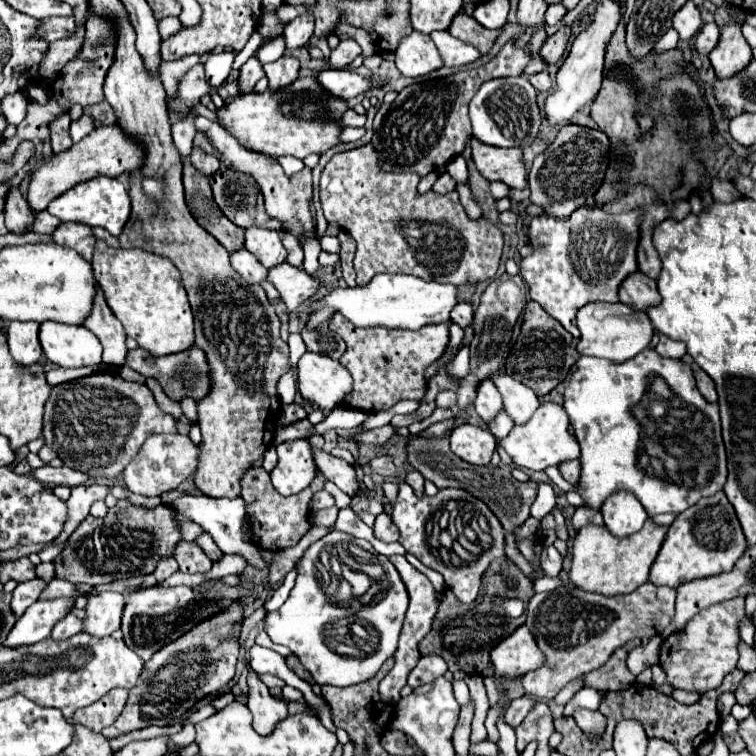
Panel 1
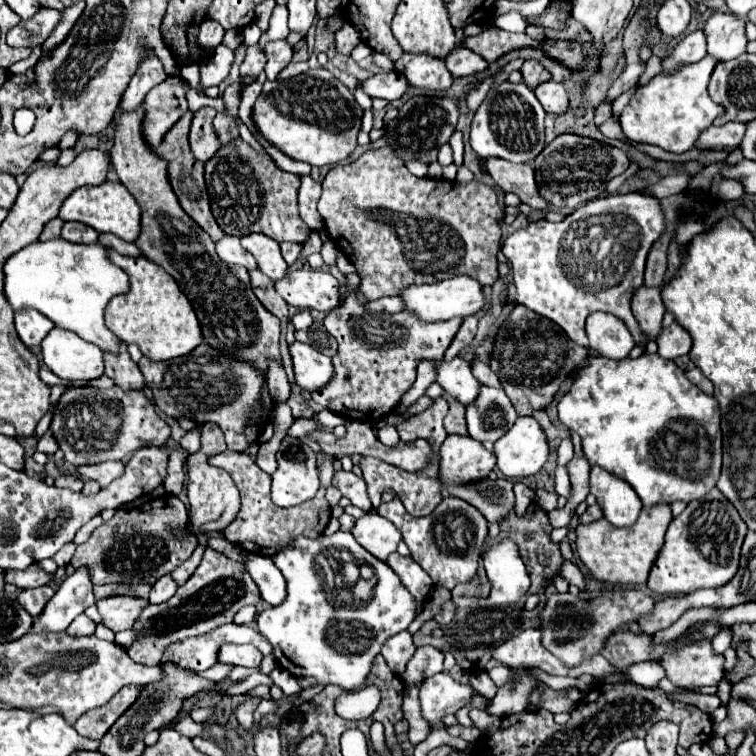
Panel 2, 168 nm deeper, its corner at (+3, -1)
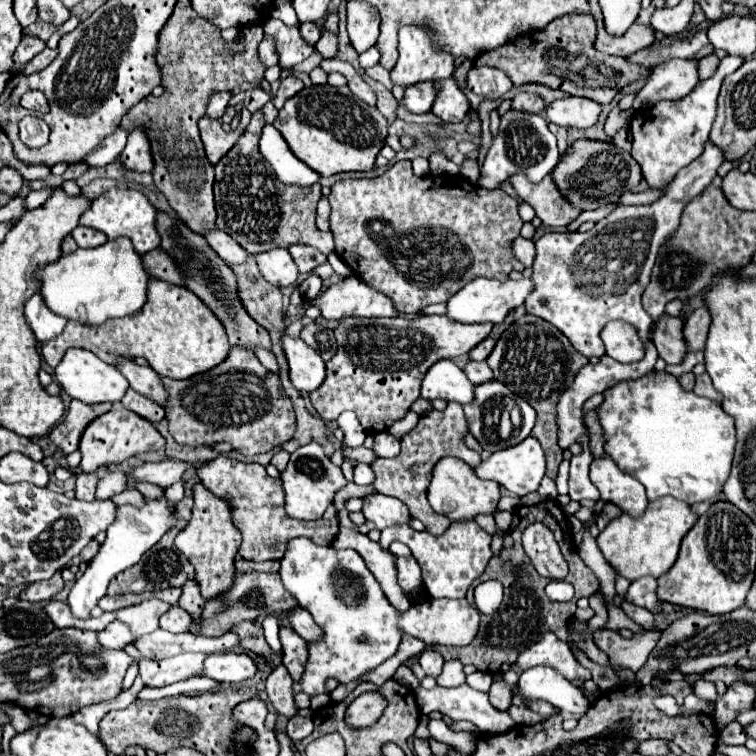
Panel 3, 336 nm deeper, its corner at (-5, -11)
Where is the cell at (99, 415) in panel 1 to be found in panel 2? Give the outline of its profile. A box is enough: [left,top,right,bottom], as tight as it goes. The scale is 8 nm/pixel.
[51,386,169,466]

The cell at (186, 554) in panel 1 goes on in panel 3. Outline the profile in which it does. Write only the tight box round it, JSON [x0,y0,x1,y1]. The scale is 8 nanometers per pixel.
[177,580,203,620]

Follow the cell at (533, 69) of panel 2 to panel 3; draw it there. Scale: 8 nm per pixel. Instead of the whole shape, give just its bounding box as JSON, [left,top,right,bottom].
[513,92,545,112]

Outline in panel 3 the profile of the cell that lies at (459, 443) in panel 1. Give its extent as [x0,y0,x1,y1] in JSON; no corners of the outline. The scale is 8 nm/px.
[429,456,501,520]

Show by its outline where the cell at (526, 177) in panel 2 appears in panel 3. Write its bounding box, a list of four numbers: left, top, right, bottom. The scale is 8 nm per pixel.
[509,174,581,230]

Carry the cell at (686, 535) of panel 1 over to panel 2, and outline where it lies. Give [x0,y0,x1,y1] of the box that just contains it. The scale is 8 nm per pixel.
[647,488,747,594]

